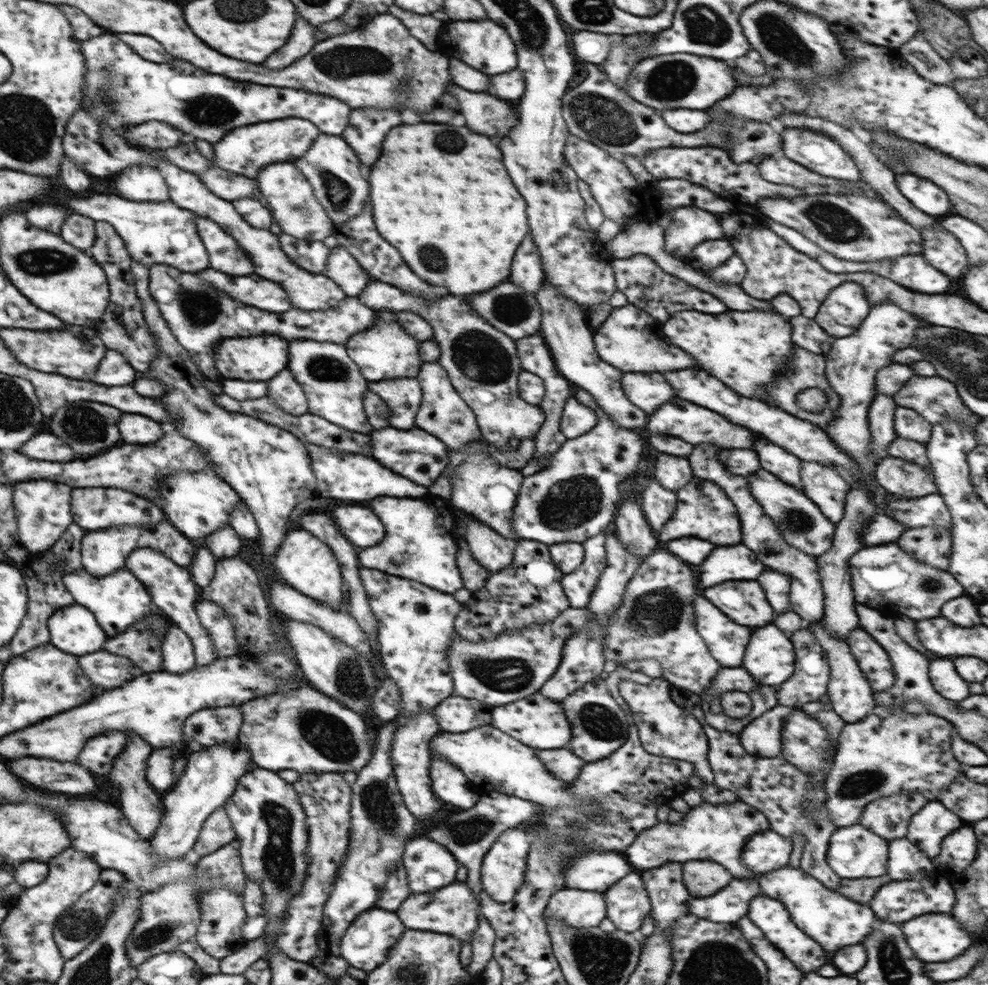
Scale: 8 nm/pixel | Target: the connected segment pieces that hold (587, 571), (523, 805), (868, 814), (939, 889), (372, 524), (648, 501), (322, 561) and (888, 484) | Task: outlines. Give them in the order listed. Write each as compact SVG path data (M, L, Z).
M602 531L581 543L585 550L582 564L573 573L563 575L561 585L570 608L587 608L596 583L607 565L607 534L608 531Z
M494 793L491 794L481 794L479 797L478 802L472 806L472 808L468 808L466 810L462 810L460 812L452 813L446 820L442 820L440 824L436 824L433 828L430 828L428 830L428 833L426 834L426 838L429 838L430 840L434 840L435 842L438 842L439 844L442 844L447 850L450 850L450 853L458 860L458 863L460 865L463 865L468 872L468 877L466 879L466 883L468 883L468 888L470 889L472 894L475 894L477 896L477 899L479 899L480 892L482 891L482 883L481 883L481 865L484 859L484 856L488 853L488 850L492 847L492 844L494 842L497 842L499 840L499 836L501 836L505 831L510 830L510 828L527 828L534 820L536 820L536 814L538 814L538 810L541 810L541 808L536 808L536 806L542 806L542 805L536 805L534 802L530 802L529 800L522 800L521 798L518 798L514 795L504 794L504 793Z
M902 790L900 794L869 802L862 811L858 824L866 826L867 830L882 839L904 838L912 814L916 814L924 804L926 804L924 796Z
M932 876L932 878L924 878L924 880L906 880L906 882L888 882L884 884L876 896L870 902L870 908L874 910L874 914L882 920L888 922L906 922L910 918L916 918L920 914L930 914L930 912L950 912L952 906L956 904L954 898L954 887L950 886L944 878Z
M342 506L332 512L332 519L344 536L360 548L372 548L386 536L386 528L370 508Z
M653 478L639 494L642 510L652 530L658 533L669 522L676 508L677 494L656 484Z
M294 530L287 534L272 562L280 581L308 597L317 599L324 605L342 609L342 571L340 571L338 559L334 557L334 551L307 530Z
M888 456L878 460L874 478L888 492L904 498L918 498L938 493L934 475L922 465Z

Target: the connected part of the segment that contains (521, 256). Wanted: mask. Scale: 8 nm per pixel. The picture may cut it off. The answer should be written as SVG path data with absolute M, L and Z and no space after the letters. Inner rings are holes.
M528 234L522 242L522 246L516 250L516 258L512 264L512 276L510 281L522 287L522 291L538 293L544 281L542 270L542 257L538 253L538 247L532 240L532 234Z

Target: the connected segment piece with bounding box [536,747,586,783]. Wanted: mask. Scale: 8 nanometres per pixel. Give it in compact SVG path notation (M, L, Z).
M568 747L554 750L536 749L536 754L538 758L542 758L542 763L546 765L550 773L570 783L576 780L582 766L586 763Z

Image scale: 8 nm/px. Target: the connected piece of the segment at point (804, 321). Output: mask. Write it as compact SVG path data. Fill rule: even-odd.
M794 316L789 318L792 325L792 340L797 346L808 350L811 354L826 356L831 350L835 337L830 336L812 318Z

